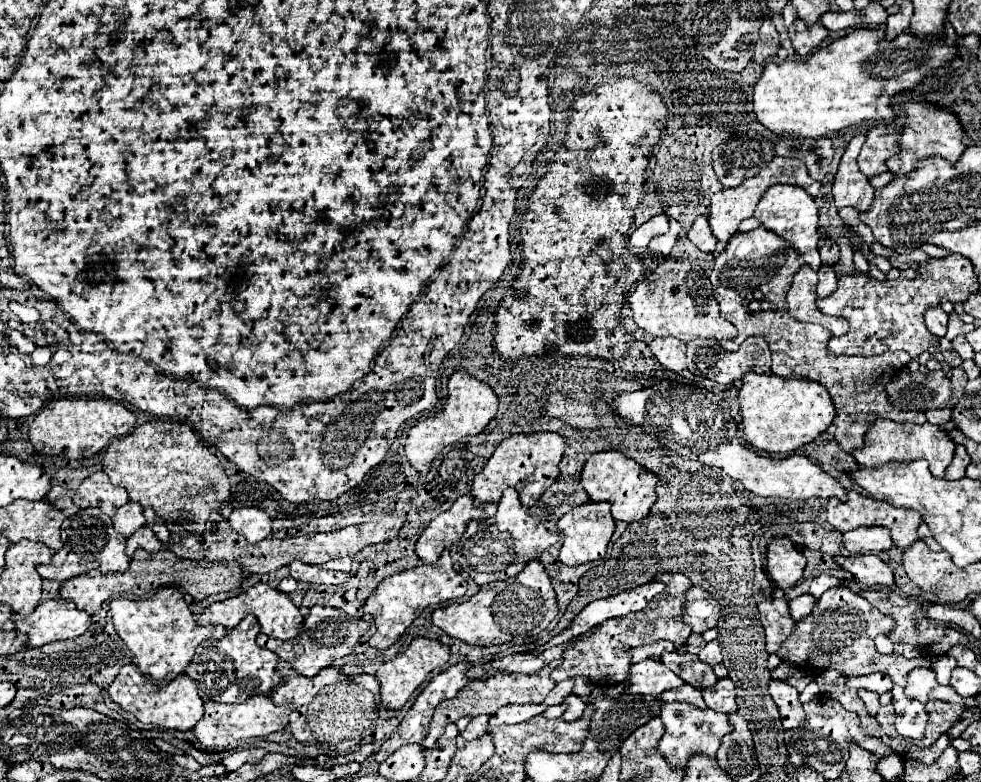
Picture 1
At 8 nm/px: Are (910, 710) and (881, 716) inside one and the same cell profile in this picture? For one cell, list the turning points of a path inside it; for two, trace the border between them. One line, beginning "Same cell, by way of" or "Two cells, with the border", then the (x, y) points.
Two cells, with the border (892, 703), (894, 703), (894, 713), (896, 713), (895, 730), (896, 733), (900, 735), (900, 737)

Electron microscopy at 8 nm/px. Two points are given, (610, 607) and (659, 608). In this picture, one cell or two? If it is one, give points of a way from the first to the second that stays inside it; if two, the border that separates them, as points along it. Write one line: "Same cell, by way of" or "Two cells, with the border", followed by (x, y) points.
Two cells, with the border (601, 625), (610, 619), (623, 617), (628, 615), (628, 613), (643, 611), (647, 604), (664, 590)

